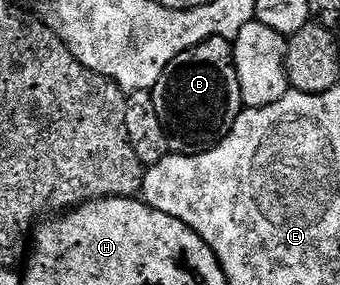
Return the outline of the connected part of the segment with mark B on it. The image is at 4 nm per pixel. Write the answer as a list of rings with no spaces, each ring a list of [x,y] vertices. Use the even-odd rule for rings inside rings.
[[[208,37],[194,49],[178,55],[156,85],[153,103],[171,138],[173,153],[185,153],[190,157],[223,143],[243,111],[234,42],[228,37]]]

